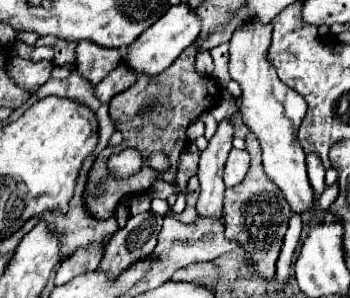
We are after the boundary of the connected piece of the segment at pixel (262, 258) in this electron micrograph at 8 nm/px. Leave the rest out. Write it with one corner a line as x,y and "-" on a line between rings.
254,134
246,136
246,150
252,156
248,176
244,178
244,182
240,186
228,188
226,196
224,196
226,238
238,240
242,244
242,248
254,260
258,274
262,274
264,278
274,278
276,276
274,264
278,260
282,240
288,230
290,208
282,196
282,192
278,190
278,186
262,170
262,150
260,150
260,143

